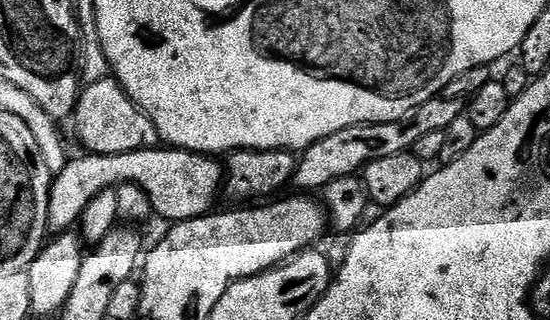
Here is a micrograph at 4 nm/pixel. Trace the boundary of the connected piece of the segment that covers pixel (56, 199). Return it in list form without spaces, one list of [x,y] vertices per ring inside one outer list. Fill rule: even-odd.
[[[169,146],[107,156],[82,154],[79,160],[67,159],[63,169],[50,181],[50,201],[46,214],[49,227],[58,234],[73,229],[96,194],[109,192],[119,184],[135,184],[144,190],[155,217],[163,216],[169,222],[197,220],[199,216],[215,211],[218,192],[220,196],[224,188],[223,165],[214,160],[217,159],[210,154],[185,152],[182,148]]]

